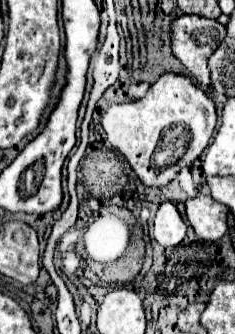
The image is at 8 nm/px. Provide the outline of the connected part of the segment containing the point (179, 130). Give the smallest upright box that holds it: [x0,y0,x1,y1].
[101,72,217,188]

